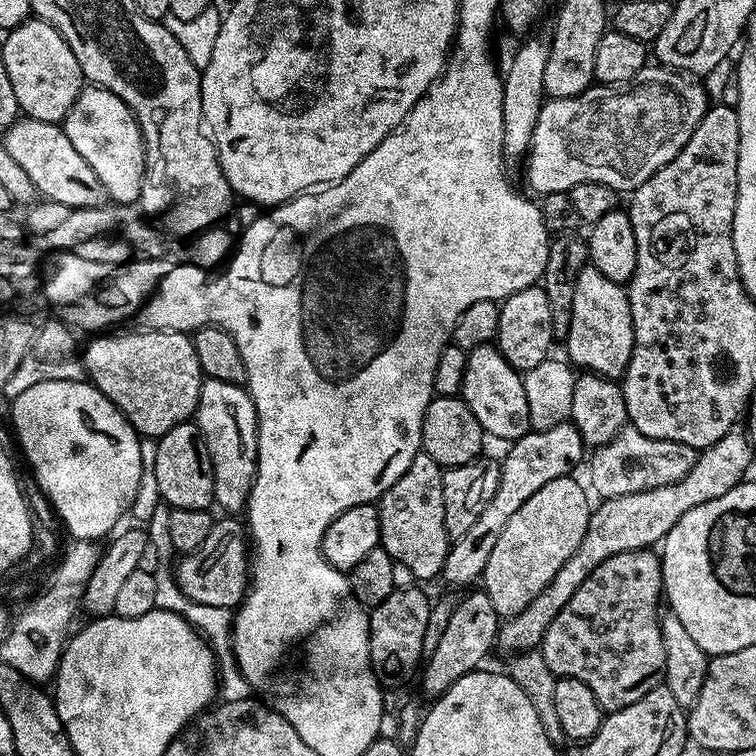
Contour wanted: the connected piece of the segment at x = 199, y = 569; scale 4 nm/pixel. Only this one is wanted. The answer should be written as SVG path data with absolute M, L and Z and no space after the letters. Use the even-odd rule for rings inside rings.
M236 518L217 519L210 534L198 550L181 555L180 565L174 573L181 597L185 601L202 606L218 606L235 609L248 594L250 587L250 544L246 539L246 528Z

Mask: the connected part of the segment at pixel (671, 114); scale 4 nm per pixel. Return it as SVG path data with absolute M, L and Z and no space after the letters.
M646 66L625 84L601 84L588 88L574 98L545 99L538 114L538 126L534 126L532 145L528 147L528 184L539 194L568 192L578 182L602 182L615 188L617 193L631 193L646 178L666 166L686 146L694 126L702 122L710 99L704 93L699 79L675 68Z

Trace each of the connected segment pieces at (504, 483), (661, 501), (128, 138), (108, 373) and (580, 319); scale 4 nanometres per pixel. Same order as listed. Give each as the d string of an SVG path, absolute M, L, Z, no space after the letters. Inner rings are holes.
M571 422L555 424L541 432L529 430L509 448L512 449L502 456L500 481L498 490L494 490L494 498L490 498L486 510L478 514L478 519L475 520L474 526L470 526L470 530L466 530L466 534L451 541L442 573L442 580L448 584L468 584L471 580L479 581L486 570L486 562L490 559L490 550L494 550L502 530L506 530L506 522L510 522L510 518L514 518L516 511L535 492L542 490L546 482L554 482L554 478L575 473L576 463L583 458L584 452L586 456L586 445L582 434Z
M733 427L711 448L705 448L699 453L694 466L676 484L658 486L650 490L642 490L634 494L626 494L618 498L610 498L595 505L594 511L588 517L586 534L582 542L578 542L578 550L566 558L562 570L554 574L554 578L548 583L548 588L526 606L518 615L505 619L500 625L498 637L499 647L516 648L523 646L532 650L544 639L546 630L554 618L570 602L574 590L582 586L582 582L596 567L606 558L623 552L633 552L639 548L656 546L663 541L664 536L686 514L686 510L694 510L694 506L702 506L702 502L710 502L714 498L722 498L734 487L745 479L744 471L752 464L753 445L748 439L748 433L743 427ZM519 644L524 644L520 645Z
M85 87L71 110L64 115L62 127L66 138L70 138L74 150L78 150L78 154L82 154L82 158L86 158L86 162L90 162L90 170L94 170L94 174L98 174L98 182L102 182L109 201L135 205L140 198L142 178L144 177L144 139L140 137L140 127L134 114L126 106L126 102L122 102L122 98L118 98L118 94L105 88Z
M136 330L125 336L100 334L82 348L82 363L87 379L109 402L123 412L132 427L144 438L159 438L174 426L193 419L198 398L202 373L198 366L198 354L194 354L192 337L187 332L161 332L159 330Z
M585 266L578 274L578 282L574 282L574 306L566 341L567 359L584 372L619 381L628 368L635 345L634 322L625 285L610 282L606 274L598 274L596 268Z

